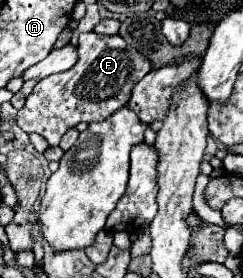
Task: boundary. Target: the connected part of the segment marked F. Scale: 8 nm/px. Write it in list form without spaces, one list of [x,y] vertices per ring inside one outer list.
[[[82,33],[80,35],[80,43],[78,43],[78,61],[72,69],[64,71],[64,73],[56,73],[56,75],[48,75],[42,81],[38,81],[38,85],[34,87],[34,91],[28,95],[26,105],[18,111],[18,125],[22,131],[26,133],[38,133],[42,135],[50,145],[58,145],[62,135],[76,127],[78,123],[94,123],[94,121],[104,121],[108,119],[112,113],[116,113],[118,109],[122,109],[132,93],[132,87],[150,71],[150,63],[146,57],[138,55],[134,49],[128,49],[128,45],[122,41],[120,35],[98,35],[98,33]]]

